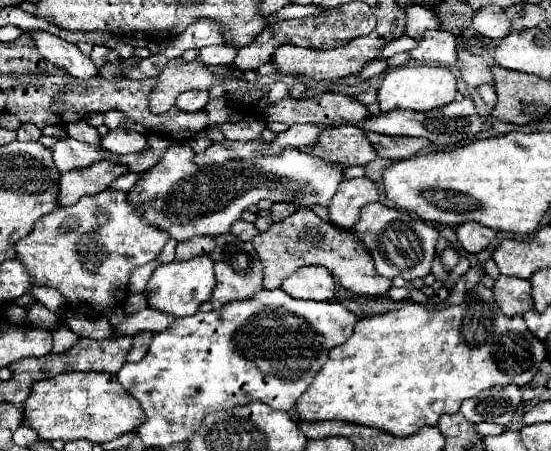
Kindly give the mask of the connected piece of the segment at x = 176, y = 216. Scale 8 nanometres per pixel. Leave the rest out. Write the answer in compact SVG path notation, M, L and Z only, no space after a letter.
M174 141L170 145L170 149L166 151L166 155L162 157L162 161L156 167L152 167L150 171L142 173L136 187L128 193L130 201L144 211L142 213L144 219L148 223L168 231L170 237L174 237L176 241L186 241L194 235L216 237L216 235L228 233L230 225L240 219L242 211L246 211L250 205L256 205L260 199L268 199L272 203L280 203L280 201L294 203L298 207L302 207L302 205L328 207L334 193L338 191L338 185L344 181L344 171L346 171L346 165L342 165L342 163L324 163L324 159L316 159L314 155L302 153L292 147L288 147L288 151L280 153L280 155L262 155L256 159L232 159L232 163L204 167L204 171L190 161L192 155L194 155L194 151L190 149L190 145L186 141Z

